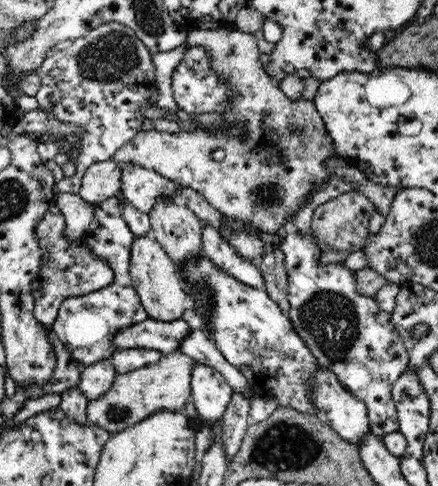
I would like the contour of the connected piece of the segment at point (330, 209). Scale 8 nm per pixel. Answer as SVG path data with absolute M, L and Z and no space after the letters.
M346 192L315 208L310 226L311 233L321 250L356 252L365 245L369 234L368 219L374 212L374 204L363 193Z

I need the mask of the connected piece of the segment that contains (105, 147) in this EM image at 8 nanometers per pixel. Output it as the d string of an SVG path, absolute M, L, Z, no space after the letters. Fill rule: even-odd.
M109 22L86 30L86 34L68 48L51 52L43 60L38 70L42 86L35 94L38 109L49 112L49 115L62 122L77 124L85 129L85 134L78 135L78 142L74 144L65 142L66 135L51 135L58 141L64 141L62 151L78 148L75 173L55 183L55 194L79 194L87 168L96 162L108 160L137 132L142 131L145 117L140 110L155 106L157 95L153 54L130 27Z

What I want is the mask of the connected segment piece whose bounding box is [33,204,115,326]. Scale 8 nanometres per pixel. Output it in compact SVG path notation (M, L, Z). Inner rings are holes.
M56 204L50 206L45 215L37 223L35 235L44 256L33 280L34 317L38 323L50 326L58 316L60 306L71 297L85 296L89 292L98 291L114 282L115 273L110 265L90 251L86 238L68 241L63 231L66 226L64 215Z

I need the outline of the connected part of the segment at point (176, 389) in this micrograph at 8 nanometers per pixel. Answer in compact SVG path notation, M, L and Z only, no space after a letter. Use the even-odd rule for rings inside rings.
M177 351L164 355L157 363L144 368L117 374L112 388L96 400L90 400L87 405L89 423L113 434L122 432L159 411L181 412L190 400L194 364L194 359Z

